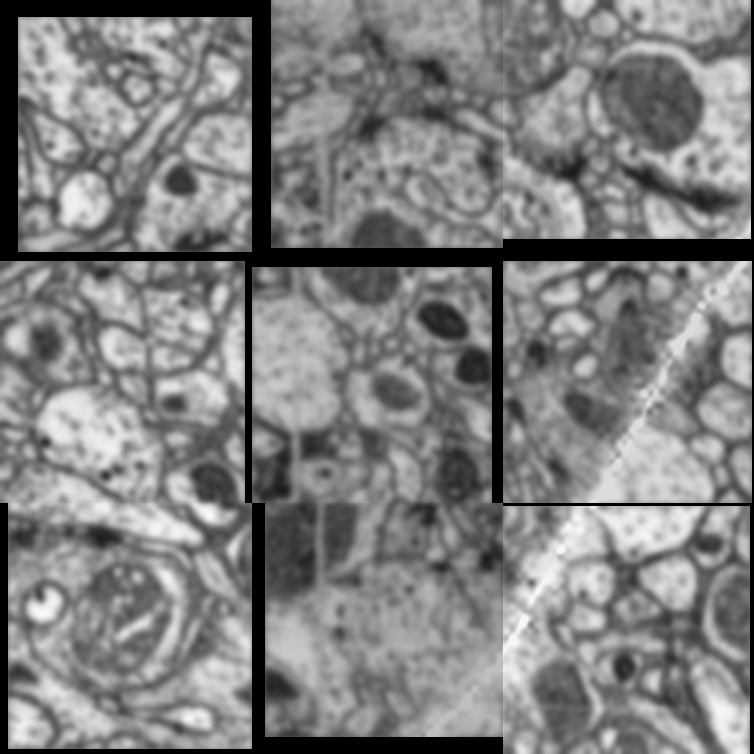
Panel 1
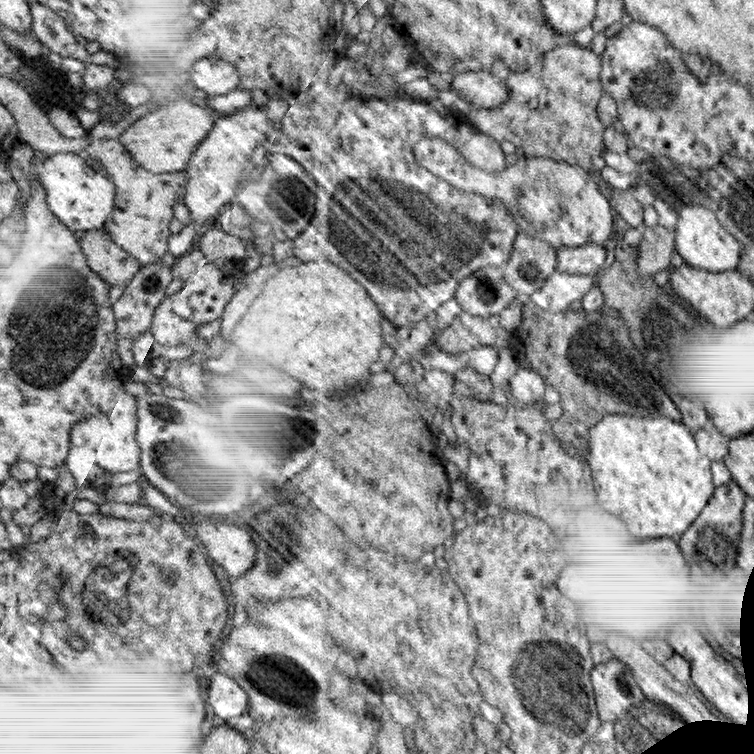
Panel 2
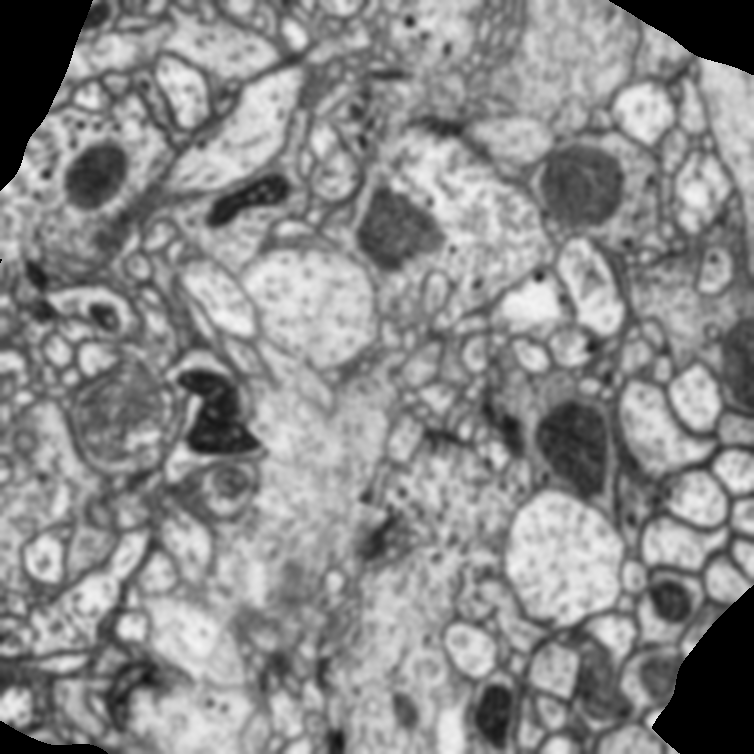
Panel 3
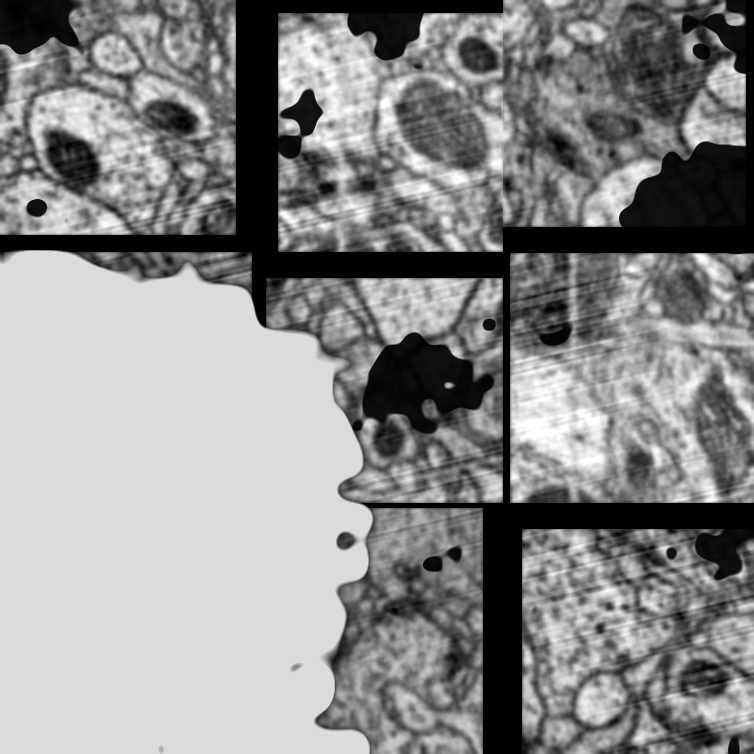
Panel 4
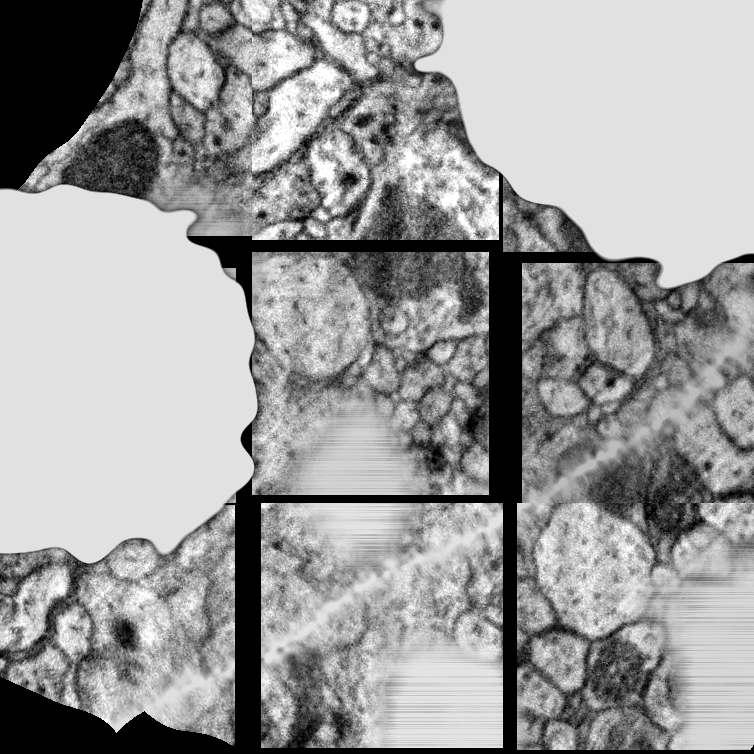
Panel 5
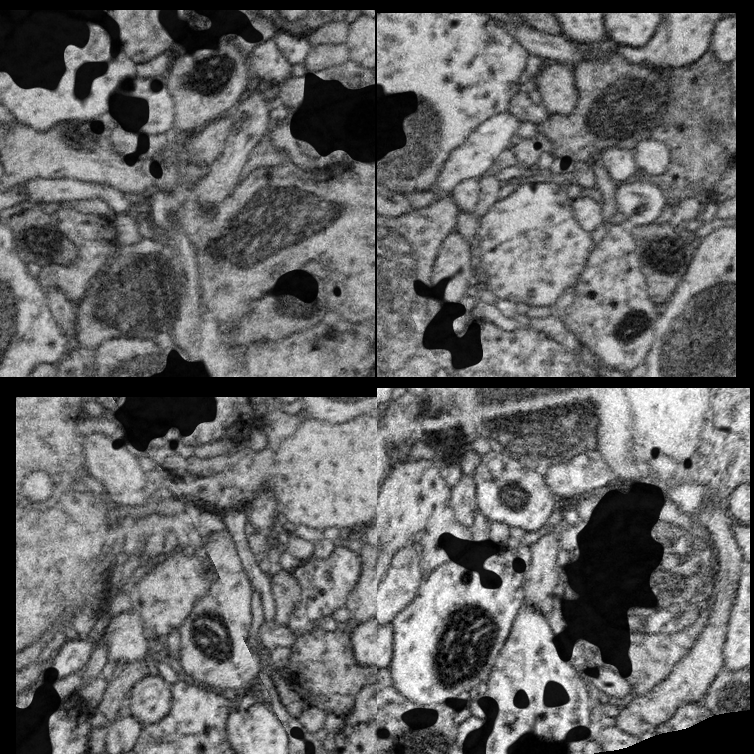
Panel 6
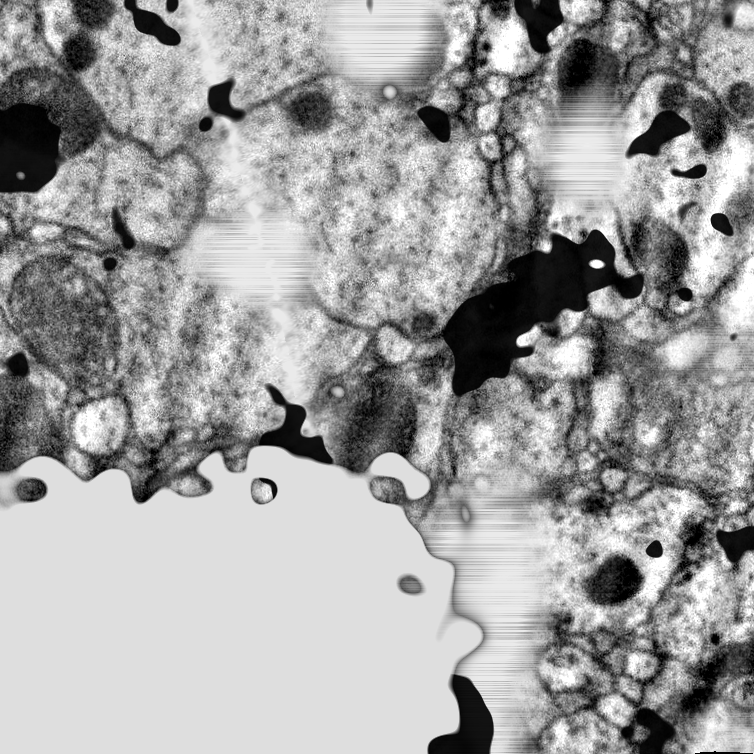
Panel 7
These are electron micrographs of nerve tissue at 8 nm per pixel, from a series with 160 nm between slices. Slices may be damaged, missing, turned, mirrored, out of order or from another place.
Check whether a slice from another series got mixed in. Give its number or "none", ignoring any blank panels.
7

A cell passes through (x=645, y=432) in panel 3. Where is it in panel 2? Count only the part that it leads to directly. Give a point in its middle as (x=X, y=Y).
(x=725, y=300)

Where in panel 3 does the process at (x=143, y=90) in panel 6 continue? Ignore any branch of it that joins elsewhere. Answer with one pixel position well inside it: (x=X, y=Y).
(x=475, y=652)

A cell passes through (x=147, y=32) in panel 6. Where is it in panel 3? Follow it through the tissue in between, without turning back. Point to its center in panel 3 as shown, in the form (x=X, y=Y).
(x=556, y=668)

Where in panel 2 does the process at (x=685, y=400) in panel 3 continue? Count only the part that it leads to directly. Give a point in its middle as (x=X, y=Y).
(x=702, y=241)

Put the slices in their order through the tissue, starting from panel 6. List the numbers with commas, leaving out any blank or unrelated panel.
6, 4, 1, 2, 5, 3

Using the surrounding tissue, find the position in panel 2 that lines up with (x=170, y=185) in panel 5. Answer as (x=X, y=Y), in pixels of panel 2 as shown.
(x=109, y=307)

